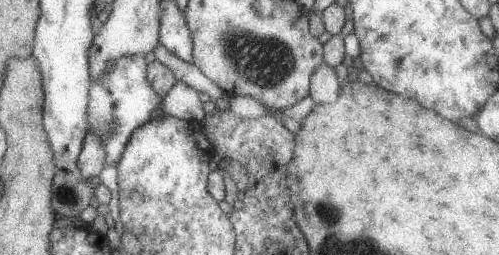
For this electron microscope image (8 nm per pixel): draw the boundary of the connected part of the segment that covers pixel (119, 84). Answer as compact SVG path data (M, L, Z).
M131 54L118 57L103 71L99 81L91 80L87 91L87 129L101 141L105 151L104 165L115 165L131 133L143 123L157 119L161 113L161 99L145 79L146 59L142 55Z

